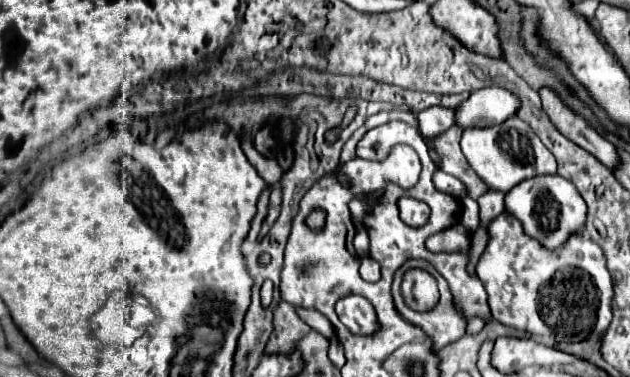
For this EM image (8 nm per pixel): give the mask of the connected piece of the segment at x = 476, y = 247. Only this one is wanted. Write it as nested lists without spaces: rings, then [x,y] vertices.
[[[479,227],[479,229],[473,233],[473,251],[471,251],[471,265],[469,265],[469,269],[471,269],[473,275],[475,275],[475,261],[477,261],[479,255],[483,253],[485,243],[487,243],[487,231],[485,231],[483,227]]]

